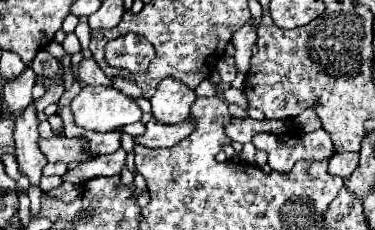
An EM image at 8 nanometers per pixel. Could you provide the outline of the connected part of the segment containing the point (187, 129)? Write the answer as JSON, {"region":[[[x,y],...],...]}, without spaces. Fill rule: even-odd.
{"region":[[[149,121],[143,135],[133,137],[137,145],[145,147],[173,147],[181,139],[185,139],[193,131],[193,125],[189,121],[183,121],[181,125],[157,125],[157,121]]]}

